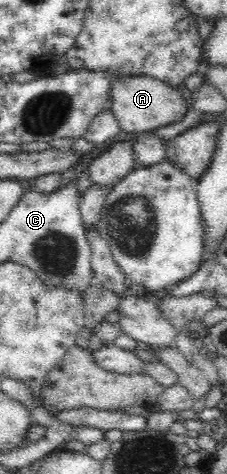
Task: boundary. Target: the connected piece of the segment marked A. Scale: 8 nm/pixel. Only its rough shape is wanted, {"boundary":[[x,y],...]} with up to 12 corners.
{"boundary":[[110,76],[121,131],[183,120],[190,104],[151,77]]}

